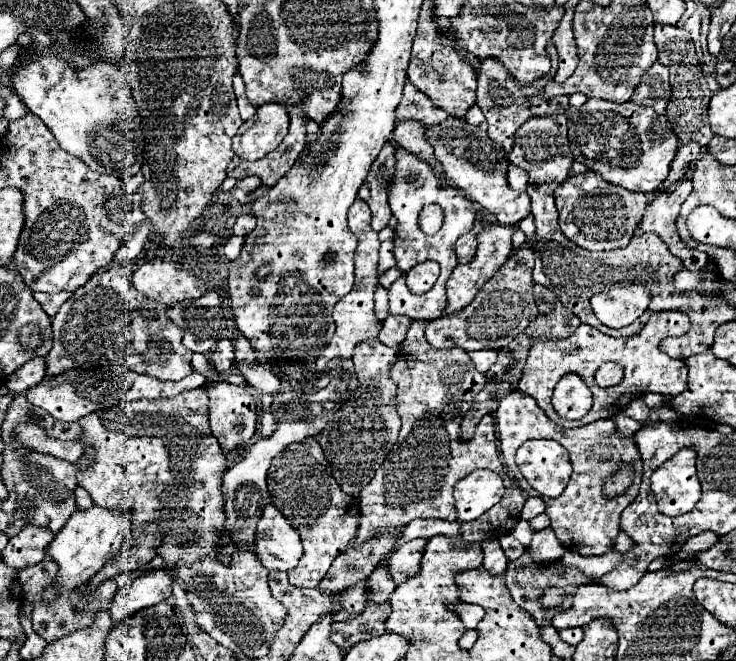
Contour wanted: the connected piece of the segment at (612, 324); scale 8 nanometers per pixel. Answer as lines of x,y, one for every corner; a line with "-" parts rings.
631,282
613,286
609,292
595,294
591,308
601,324
609,328
623,328
635,322
649,306
651,290
647,284

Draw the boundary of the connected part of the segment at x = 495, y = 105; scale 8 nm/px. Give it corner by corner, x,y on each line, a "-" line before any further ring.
551,42
547,44
547,54
549,54
552,62
551,70
544,77
535,80
533,84
527,84
527,86
517,82
509,74
509,70
503,66
503,62
497,60
497,58
483,58
477,64
479,72
477,72
477,100
475,100
475,104
481,108
481,112
483,112
485,120
487,120
487,134
489,134
489,138
495,140
497,144
501,144
507,152
513,146
517,128
523,126
529,118
559,114
559,112
569,108
569,96
553,98
551,102
539,98
539,92
543,90
549,80
554,78
559,65
558,52

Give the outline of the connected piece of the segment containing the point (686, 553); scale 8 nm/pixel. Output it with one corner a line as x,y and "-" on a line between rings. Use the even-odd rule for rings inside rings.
705,530
703,534
697,534
697,536
693,536
691,540
687,540
685,546
681,548
679,556
681,556
681,558
689,558
691,554
695,554
695,552
699,552
699,550
707,550
707,548
711,548
711,546
717,542
717,538
719,538
719,536
717,536
715,532

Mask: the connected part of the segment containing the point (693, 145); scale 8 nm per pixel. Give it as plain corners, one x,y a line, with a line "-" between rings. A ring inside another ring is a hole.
687,142
683,144
679,150
677,150
677,156
675,156
675,162
671,164
671,172
667,176
667,182
663,182
663,188
671,186
673,182
681,180
685,176
685,172
689,170
691,162
695,162
701,154
701,148
697,142

